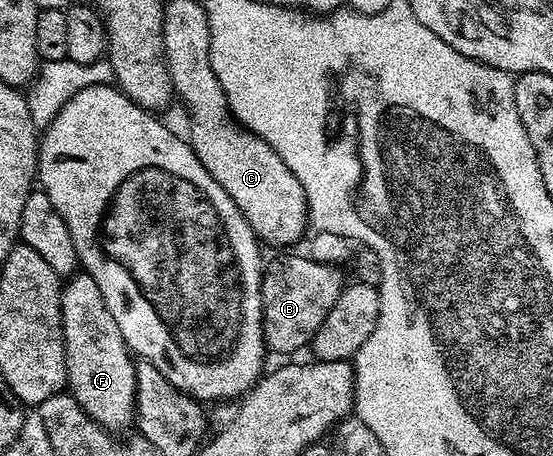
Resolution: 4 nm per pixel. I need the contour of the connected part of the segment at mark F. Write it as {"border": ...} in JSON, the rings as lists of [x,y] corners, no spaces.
{"border":[[[76,272],[62,283],[61,316],[63,317],[63,343],[67,357],[66,389],[72,398],[77,400],[80,408],[90,416],[96,424],[105,430],[120,432],[132,429],[135,420],[135,363],[125,340],[121,336],[121,328],[117,328],[117,320],[109,313],[105,304],[105,296],[101,296],[101,288],[97,288],[97,280],[86,272]]]}

